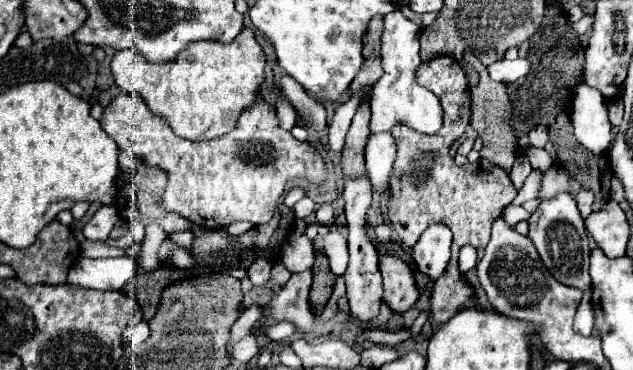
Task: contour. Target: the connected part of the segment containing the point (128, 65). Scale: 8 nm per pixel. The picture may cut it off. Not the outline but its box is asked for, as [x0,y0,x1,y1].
[111,29,265,141]

